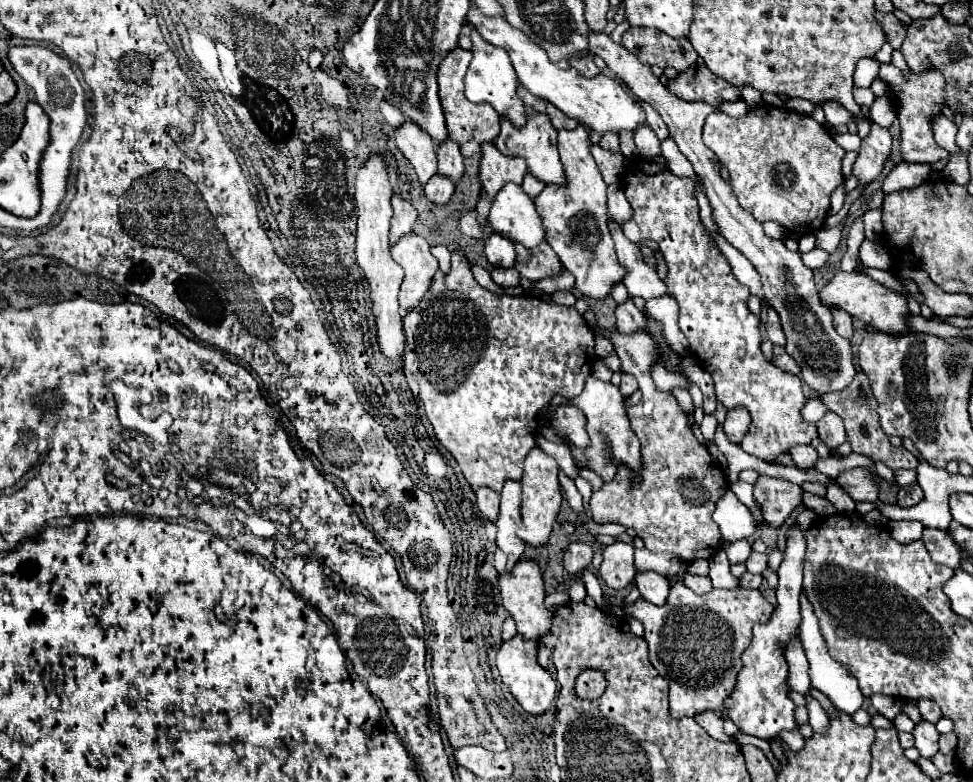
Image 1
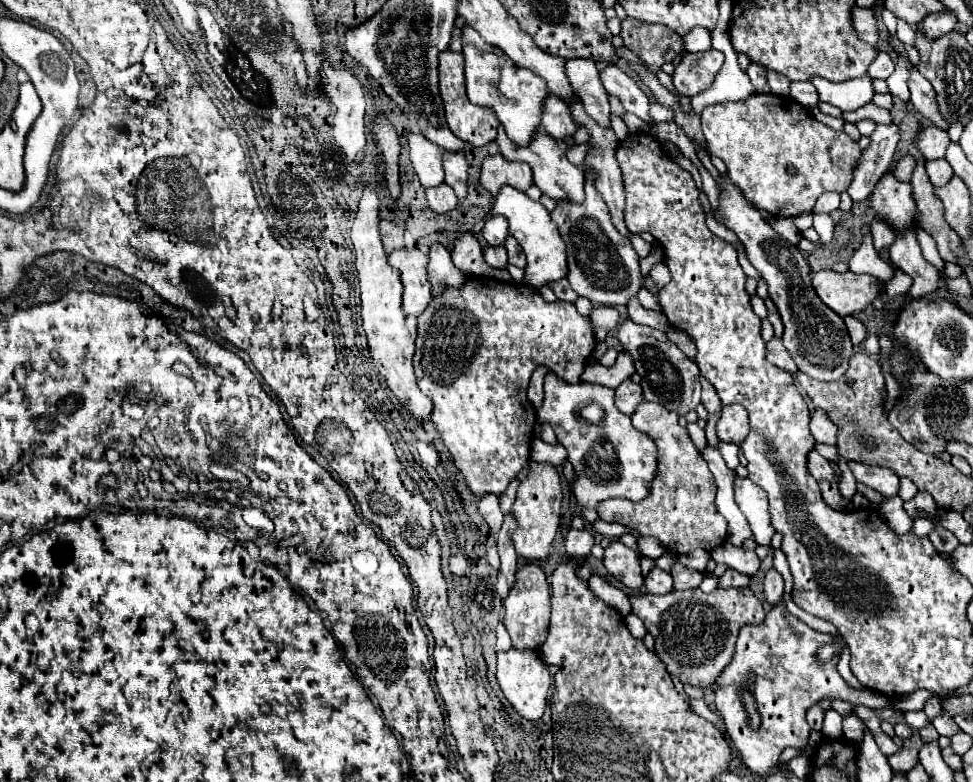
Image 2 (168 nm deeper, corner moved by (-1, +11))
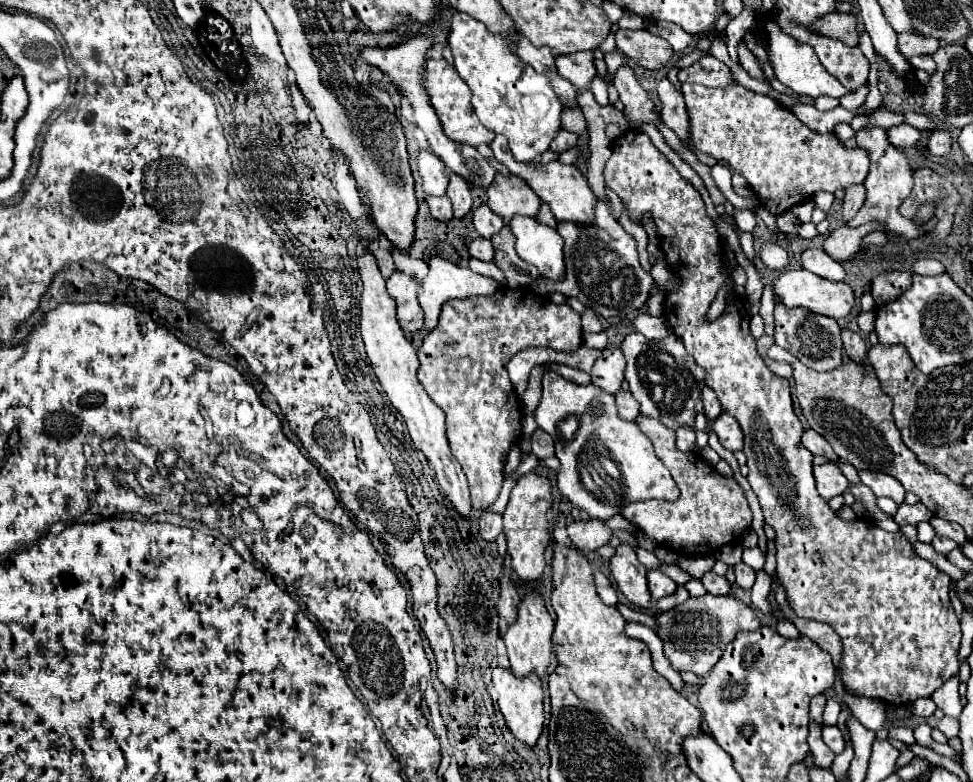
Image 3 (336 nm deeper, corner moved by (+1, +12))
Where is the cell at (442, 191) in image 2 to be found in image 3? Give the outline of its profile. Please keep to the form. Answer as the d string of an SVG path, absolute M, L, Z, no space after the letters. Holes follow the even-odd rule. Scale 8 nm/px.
M429 196L427 198L427 204L431 208L431 216L435 220L441 220L441 222L447 222L453 218L453 212L451 212L451 202L447 196Z

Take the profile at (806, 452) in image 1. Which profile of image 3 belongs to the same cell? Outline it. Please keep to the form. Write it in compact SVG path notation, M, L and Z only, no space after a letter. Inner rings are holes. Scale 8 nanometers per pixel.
M827 462L827 464L815 466L813 476L815 476L815 482L817 482L817 492L825 502L829 502L833 496L843 494L849 488L847 478L841 474L837 464Z

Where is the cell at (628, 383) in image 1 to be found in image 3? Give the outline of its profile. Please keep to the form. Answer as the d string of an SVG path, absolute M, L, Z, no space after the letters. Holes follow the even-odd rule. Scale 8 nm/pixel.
M619 390L615 394L615 398L617 398L619 416L623 420L635 420L639 416L639 402L633 398L633 394L629 390Z

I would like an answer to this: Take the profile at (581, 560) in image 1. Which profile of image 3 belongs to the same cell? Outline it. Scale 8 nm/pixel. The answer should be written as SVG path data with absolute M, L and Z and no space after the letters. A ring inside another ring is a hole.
M587 520L587 522L573 522L567 526L569 538L573 546L577 546L581 552L593 552L599 546L607 544L613 536L613 532L605 526L601 520Z

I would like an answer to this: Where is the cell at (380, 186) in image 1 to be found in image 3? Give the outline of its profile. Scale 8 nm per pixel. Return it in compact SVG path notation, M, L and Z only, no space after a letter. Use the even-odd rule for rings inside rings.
M365 252L359 258L357 274L363 274L361 276L363 292L361 292L359 314L361 314L361 336L363 336L371 366L379 378L383 390L387 392L391 404L405 418L413 446L417 450L421 450L425 454L425 458L433 464L435 478L439 482L441 492L449 498L453 508L463 518L469 520L469 516L471 516L469 486L467 486L467 478L461 470L461 464L453 458L453 454L449 450L447 436L445 436L445 414L443 414L443 410L439 410L439 406L433 404L433 400L429 398L429 394L425 392L425 388L417 380L417 368L419 368L417 350L411 346L411 342L401 332L401 326L395 318L395 302L387 294L386 282L381 276L375 258L369 252Z

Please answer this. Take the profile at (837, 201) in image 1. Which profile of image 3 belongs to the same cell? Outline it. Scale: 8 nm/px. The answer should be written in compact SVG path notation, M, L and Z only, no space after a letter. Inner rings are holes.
M805 200L797 206L793 206L789 212L799 220L799 222L811 222L811 212L815 208L815 202L813 200Z

